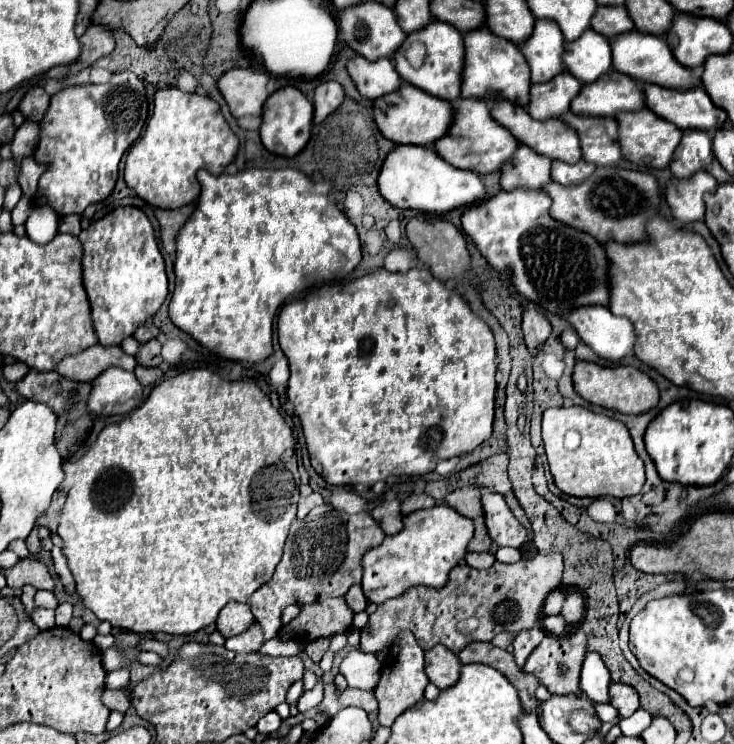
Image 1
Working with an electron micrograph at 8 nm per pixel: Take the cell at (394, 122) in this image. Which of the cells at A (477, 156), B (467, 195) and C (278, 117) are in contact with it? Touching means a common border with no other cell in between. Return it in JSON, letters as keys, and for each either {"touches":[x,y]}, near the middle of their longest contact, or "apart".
{"A":{"touches":[450,127]},"B":{"touches":[415,145]},"C":"apart"}

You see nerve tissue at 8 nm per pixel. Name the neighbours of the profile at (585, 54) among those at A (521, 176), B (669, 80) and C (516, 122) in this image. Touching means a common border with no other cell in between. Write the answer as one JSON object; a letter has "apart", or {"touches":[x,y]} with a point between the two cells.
{"A":"apart","B":{"touches":[611,54]},"C":"apart"}

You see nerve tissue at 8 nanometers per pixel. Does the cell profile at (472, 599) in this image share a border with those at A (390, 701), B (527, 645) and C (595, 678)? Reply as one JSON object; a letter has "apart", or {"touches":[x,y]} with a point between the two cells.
{"A":{"touches":[415,639]},"B":{"touches":[527,628]},"C":"apart"}

